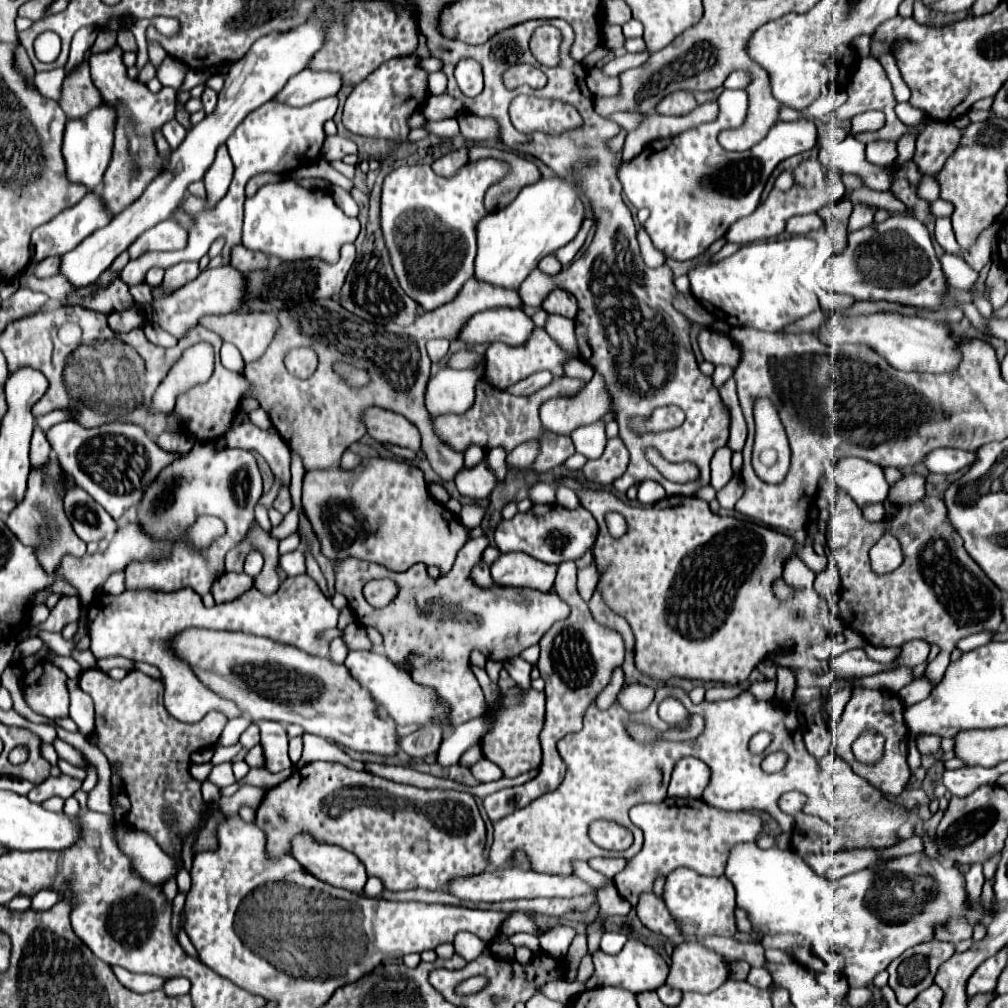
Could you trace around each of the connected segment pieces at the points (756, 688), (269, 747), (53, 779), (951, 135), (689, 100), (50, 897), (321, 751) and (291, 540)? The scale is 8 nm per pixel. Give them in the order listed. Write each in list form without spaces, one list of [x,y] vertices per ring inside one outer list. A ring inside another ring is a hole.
[[[757,682],[757,684],[751,684],[749,686],[751,692],[755,692],[759,696],[759,700],[771,700],[775,696],[775,682]]]
[[[255,722],[261,728],[261,746],[265,754],[265,768],[269,772],[281,772],[291,768],[291,760],[287,754],[287,732],[281,722]]]
[[[65,774],[49,776],[43,784],[39,784],[37,788],[33,788],[29,792],[29,800],[37,802],[37,804],[51,798],[51,796],[61,796],[65,800],[65,798],[73,796],[79,788],[81,788],[81,782],[77,778],[69,778]]]
[[[929,122],[927,128],[917,138],[917,150],[913,158],[921,174],[933,176],[937,170],[941,170],[949,154],[953,154],[953,150],[957,148],[959,138],[961,132],[951,122]]]
[[[677,90],[659,102],[655,106],[655,112],[657,114],[669,114],[669,116],[683,116],[695,108],[697,108],[697,102],[695,102],[693,94],[687,90]]]
[[[43,888],[43,890],[39,890],[39,892],[33,896],[31,908],[33,908],[33,910],[47,910],[51,904],[55,904],[55,902],[59,902],[59,900],[61,900],[61,896],[59,896],[55,890]]]
[[[305,734],[305,748],[303,748],[303,756],[299,762],[299,768],[315,762],[315,760],[331,760],[331,762],[341,762],[353,770],[365,770],[363,762],[355,762],[351,756],[347,756],[337,744],[327,742],[321,736],[313,736],[313,734]]]
[[[293,532],[293,534],[289,534],[287,538],[281,540],[281,544],[279,544],[279,554],[287,554],[287,552],[293,552],[293,550],[297,550],[297,548],[299,548],[299,534]]]

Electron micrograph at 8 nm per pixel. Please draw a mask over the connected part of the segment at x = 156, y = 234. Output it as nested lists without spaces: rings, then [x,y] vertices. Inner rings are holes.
[[[165,220],[155,228],[143,232],[129,246],[129,254],[131,258],[139,258],[149,250],[183,250],[185,246],[187,246],[187,230],[175,220]]]

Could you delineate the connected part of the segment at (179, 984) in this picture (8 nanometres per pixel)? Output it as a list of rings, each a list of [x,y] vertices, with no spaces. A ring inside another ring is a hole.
[[[179,976],[179,978],[171,978],[171,980],[167,980],[167,984],[165,984],[163,988],[165,988],[165,992],[169,992],[171,996],[173,996],[173,994],[189,994],[189,990],[191,990],[191,982],[189,982],[187,978]]]

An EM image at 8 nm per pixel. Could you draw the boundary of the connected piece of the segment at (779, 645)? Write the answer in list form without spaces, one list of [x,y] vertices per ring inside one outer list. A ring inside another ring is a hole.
[[[569,472],[555,474],[553,482],[569,486],[577,494],[579,504],[597,520],[599,534],[593,556],[599,582],[595,590],[615,614],[621,614],[629,622],[637,640],[635,668],[657,684],[667,684],[671,678],[739,684],[747,680],[751,670],[767,654],[791,652],[795,644],[805,642],[809,646],[821,634],[835,634],[833,624],[823,624],[821,598],[815,590],[793,588],[791,600],[779,600],[773,594],[773,582],[781,578],[783,566],[795,550],[791,536],[755,522],[713,514],[709,504],[695,496],[667,496],[649,508],[633,508],[609,490],[587,488],[569,476]],[[611,510],[623,514],[627,520],[627,532],[621,538],[613,538],[607,532],[605,512]],[[795,612],[803,612],[805,616],[795,618]]]

